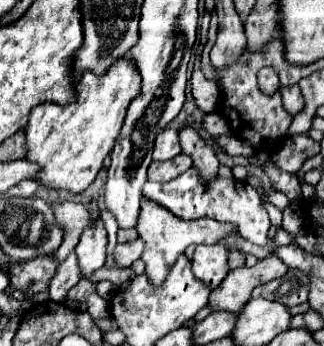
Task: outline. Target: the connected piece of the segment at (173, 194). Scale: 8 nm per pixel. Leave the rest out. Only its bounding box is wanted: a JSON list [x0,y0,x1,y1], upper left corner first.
[144,168,274,246]

